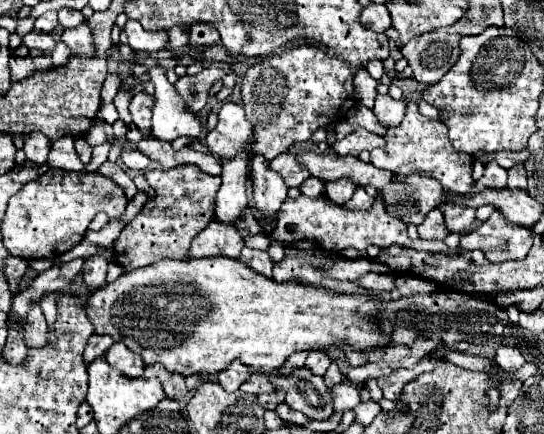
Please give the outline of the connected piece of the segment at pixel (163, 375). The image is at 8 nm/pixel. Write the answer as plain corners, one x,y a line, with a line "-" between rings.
161,364
147,366
147,376
155,376
157,380
161,380
165,394
169,398
173,398
173,400
181,400
187,394
185,376
183,374
177,374
177,372
169,372

